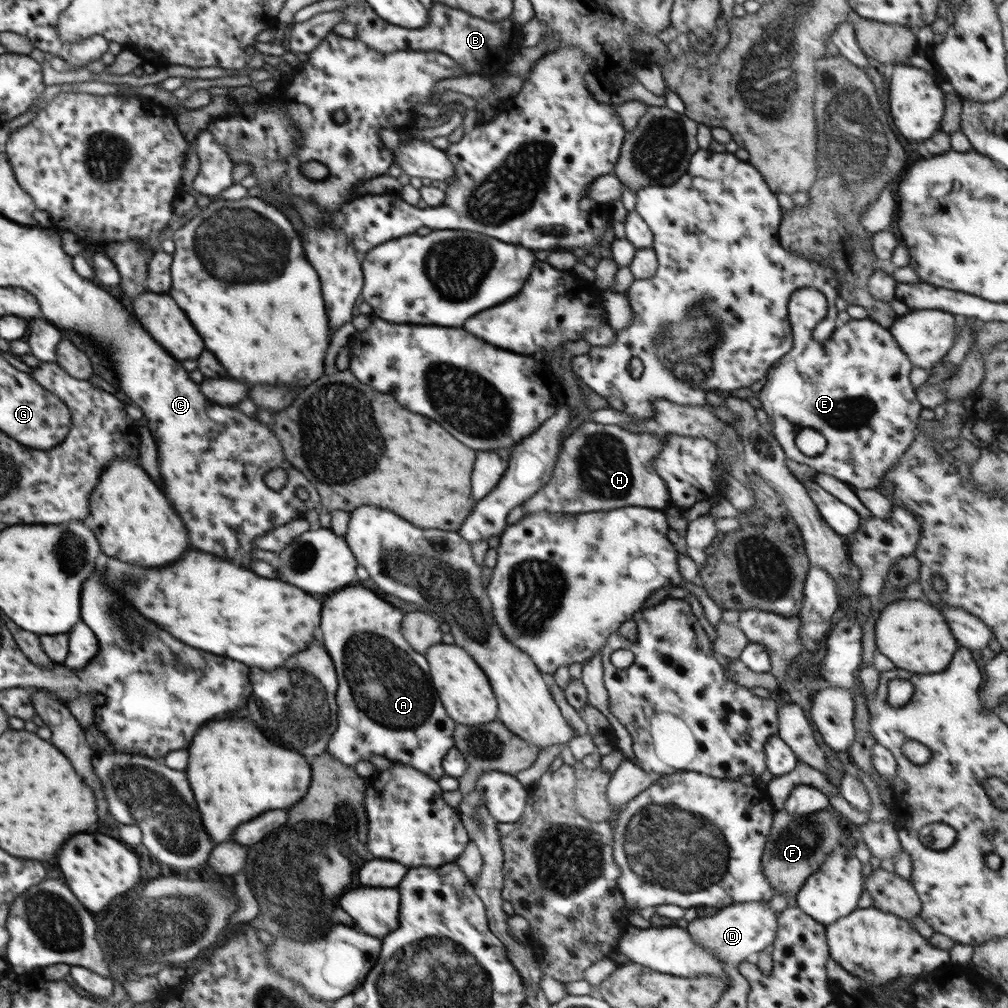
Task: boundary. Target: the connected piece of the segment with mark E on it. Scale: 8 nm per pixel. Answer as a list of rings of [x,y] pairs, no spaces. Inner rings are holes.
[[[806,287],[795,290],[792,293],[789,300],[789,321],[793,332],[792,350],[780,358],[768,371],[766,379],[764,380],[764,386],[757,395],[762,403],[761,408],[766,411],[766,414],[769,416],[769,422],[772,424],[771,430],[773,431],[773,439],[781,446],[786,458],[796,460],[796,462],[800,462],[800,464],[808,464],[816,473],[830,475],[830,477],[836,478],[840,482],[849,484],[854,490],[878,489],[878,484],[884,479],[884,475],[900,462],[902,455],[908,450],[912,442],[914,442],[918,432],[917,427],[919,423],[922,422],[920,413],[922,412],[923,406],[918,402],[915,393],[916,388],[912,386],[909,379],[909,374],[912,372],[914,366],[906,354],[904,354],[904,351],[899,347],[899,342],[896,342],[896,339],[892,336],[889,329],[870,318],[862,320],[850,319],[845,324],[839,323],[827,341],[823,343],[816,342],[811,334],[814,327],[826,316],[826,312],[827,298],[824,296],[824,293],[821,293],[817,288]],[[802,428],[813,428],[827,438],[827,447],[822,455],[806,456],[798,450],[798,447],[794,444],[794,438],[796,438],[796,434],[798,434]]]

